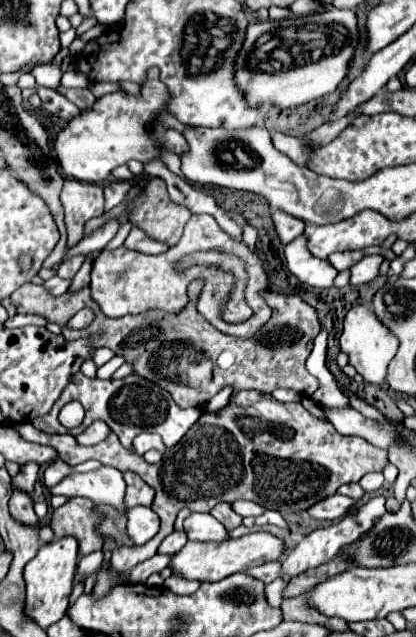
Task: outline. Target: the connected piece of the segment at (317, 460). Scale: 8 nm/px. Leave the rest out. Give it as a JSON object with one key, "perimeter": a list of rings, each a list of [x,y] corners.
{"perimeter":[[[260,391],[234,393],[224,409],[202,413],[196,425],[180,445],[168,449],[154,465],[146,463],[134,449],[124,449],[114,433],[98,445],[84,447],[72,435],[48,435],[34,429],[32,423],[20,423],[16,431],[28,441],[52,445],[68,465],[98,459],[102,465],[118,471],[138,473],[156,491],[152,511],[160,517],[160,531],[142,547],[116,547],[112,551],[110,565],[122,573],[156,555],[158,545],[174,531],[176,513],[184,507],[208,513],[216,503],[246,499],[266,509],[276,509],[282,515],[300,513],[334,495],[340,485],[356,483],[364,473],[382,471],[388,463],[384,449],[368,445],[362,437],[340,435],[330,421],[312,417],[302,403],[280,403]]]}

